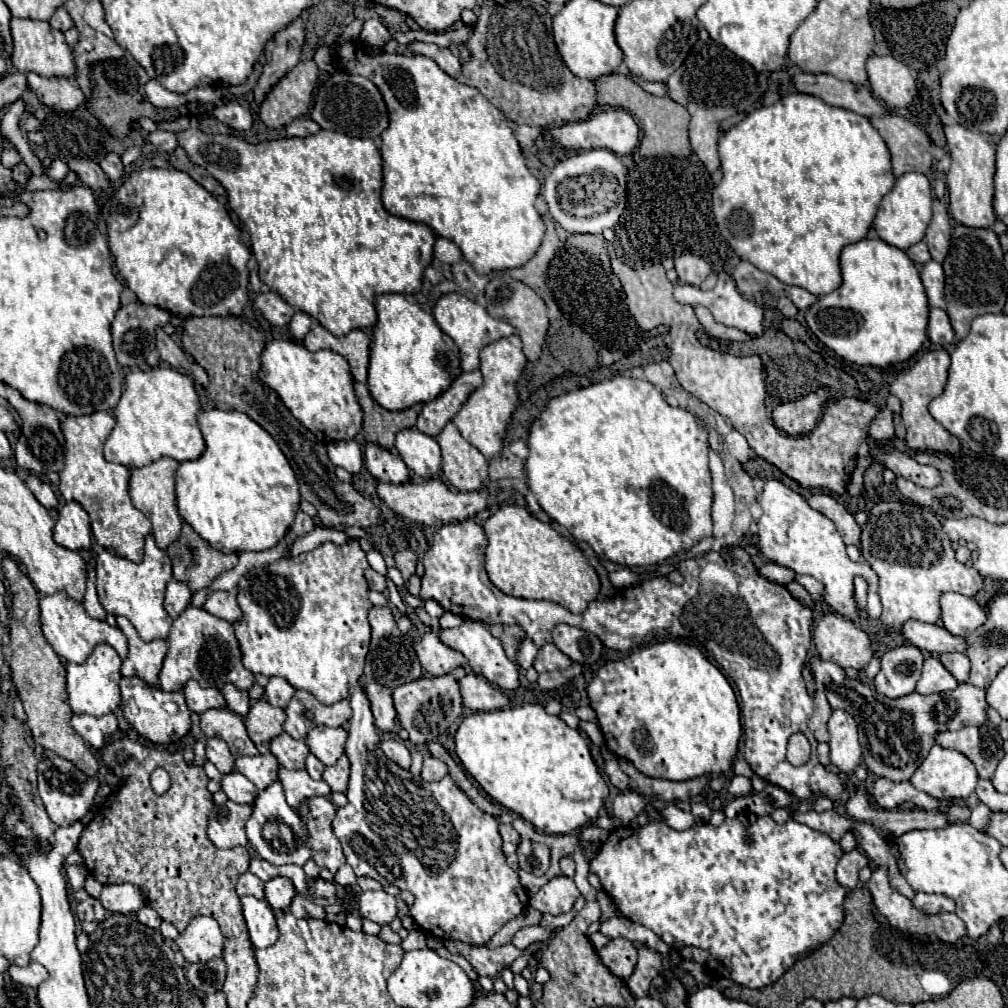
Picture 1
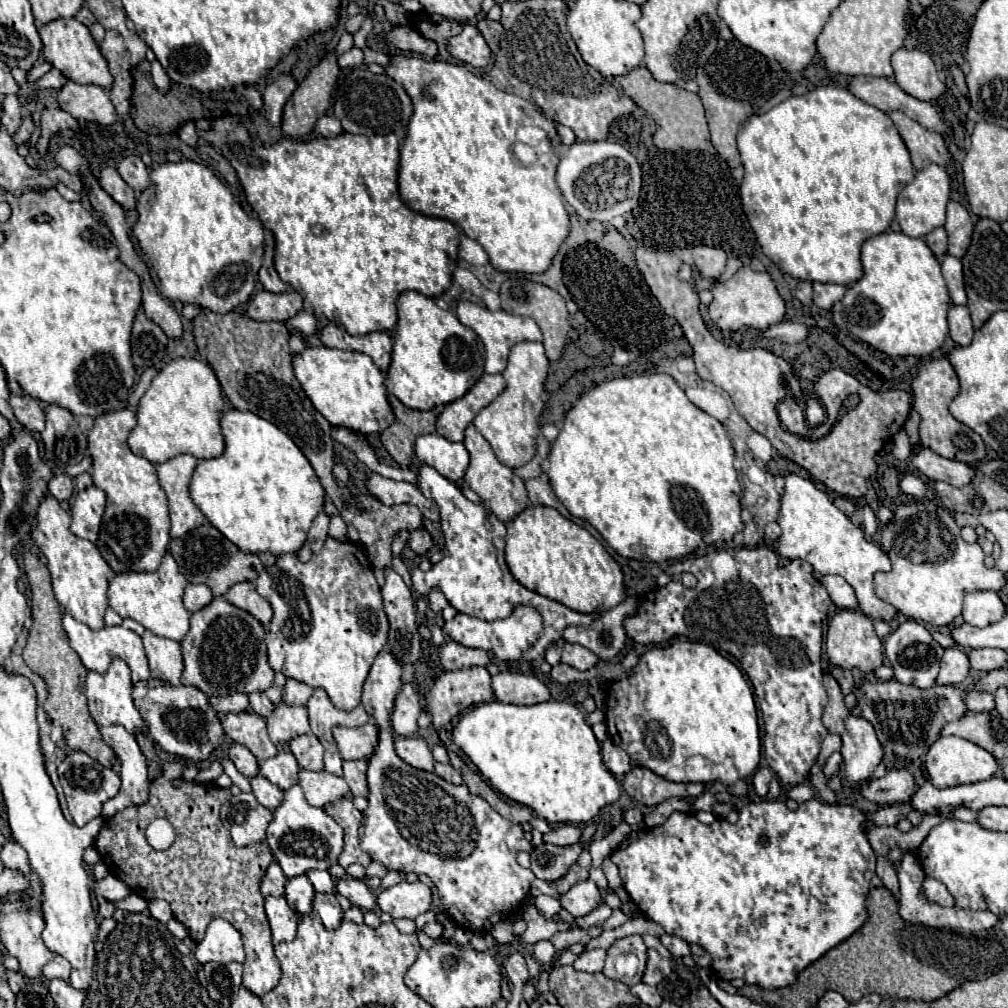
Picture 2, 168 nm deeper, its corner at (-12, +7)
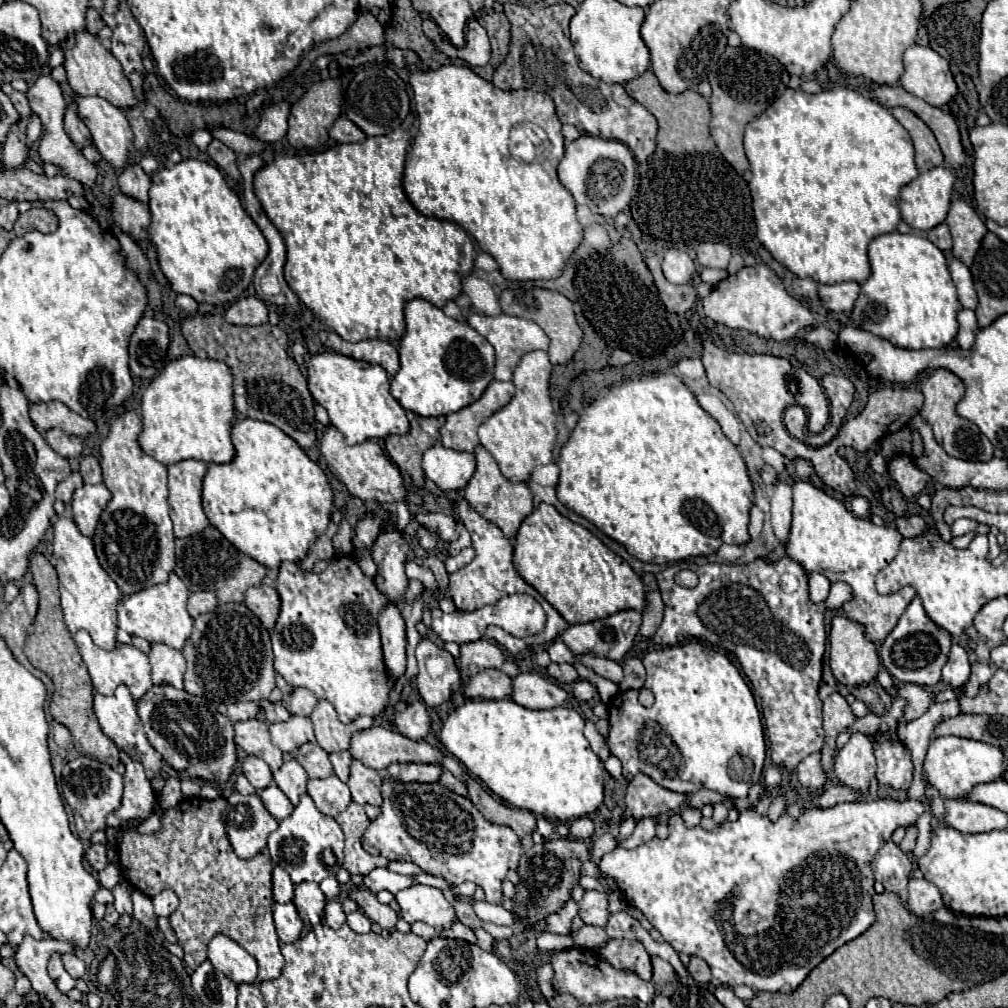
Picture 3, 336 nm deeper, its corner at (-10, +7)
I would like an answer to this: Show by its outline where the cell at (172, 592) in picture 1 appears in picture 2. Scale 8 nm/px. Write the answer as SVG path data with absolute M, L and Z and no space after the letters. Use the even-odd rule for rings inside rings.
M188 584L184 592L184 606L188 612L198 612L212 602L212 592L206 584Z

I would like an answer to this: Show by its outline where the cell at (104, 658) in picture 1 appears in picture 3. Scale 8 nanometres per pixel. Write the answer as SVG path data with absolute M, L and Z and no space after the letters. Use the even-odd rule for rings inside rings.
M120 684L110 696L102 696L100 692L94 694L94 714L100 722L100 728L102 732L120 748L124 750L126 754L134 756L136 760L142 762L144 770L146 770L146 776L148 778L154 778L158 776L158 772L162 770L162 756L152 748L152 744L148 742L146 734L144 734L144 728L142 728L142 722L138 718L138 712L136 712L136 704L134 704L134 698L130 696L128 688L124 684Z

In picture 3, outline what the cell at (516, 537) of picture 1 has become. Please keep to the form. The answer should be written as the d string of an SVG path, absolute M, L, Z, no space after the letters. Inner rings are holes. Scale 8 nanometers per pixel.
M540 504L522 520L514 536L514 566L568 624L584 624L628 608L642 610L646 604L644 584L634 570L590 530L562 516L552 504Z

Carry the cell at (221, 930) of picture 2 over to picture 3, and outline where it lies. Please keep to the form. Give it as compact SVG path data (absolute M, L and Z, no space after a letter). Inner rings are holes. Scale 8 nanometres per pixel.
M216 934L210 940L208 960L236 984L252 984L256 980L256 960L226 934Z

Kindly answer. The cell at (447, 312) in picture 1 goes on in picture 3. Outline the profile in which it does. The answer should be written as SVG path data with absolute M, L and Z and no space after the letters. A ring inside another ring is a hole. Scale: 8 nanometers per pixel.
M470 314L468 316L468 324L494 346L494 352L496 352L494 378L496 380L510 380L512 378L512 370L518 364L522 354L526 354L530 350L548 350L548 336L544 334L544 330L536 322L526 320L526 318L506 316L506 314L498 314L498 316Z

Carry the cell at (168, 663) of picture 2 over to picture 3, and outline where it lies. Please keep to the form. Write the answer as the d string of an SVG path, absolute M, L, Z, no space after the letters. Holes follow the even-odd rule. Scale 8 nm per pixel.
M150 644L148 652L152 664L152 682L170 684L182 688L182 674L186 670L186 660L180 650L174 650L166 644Z

